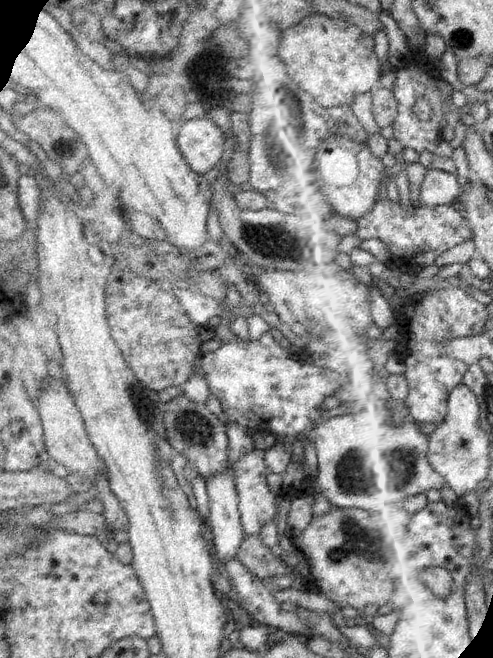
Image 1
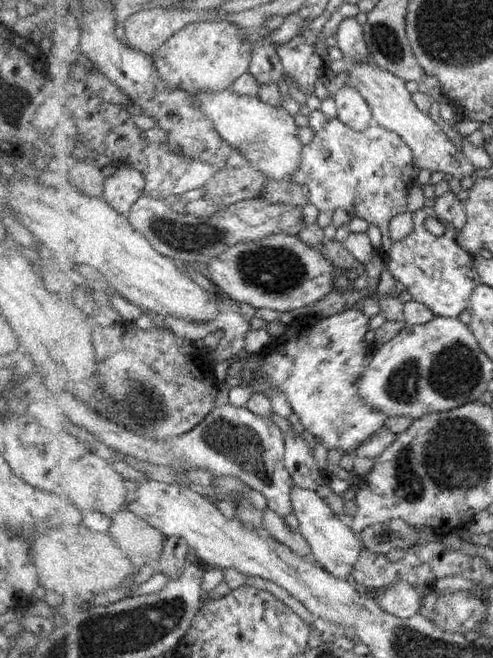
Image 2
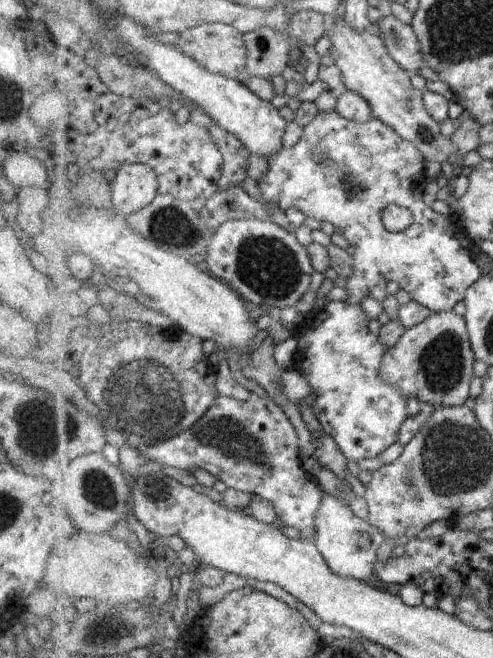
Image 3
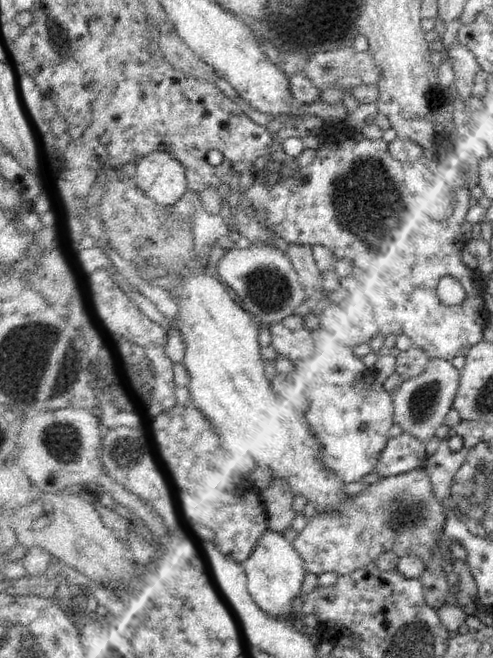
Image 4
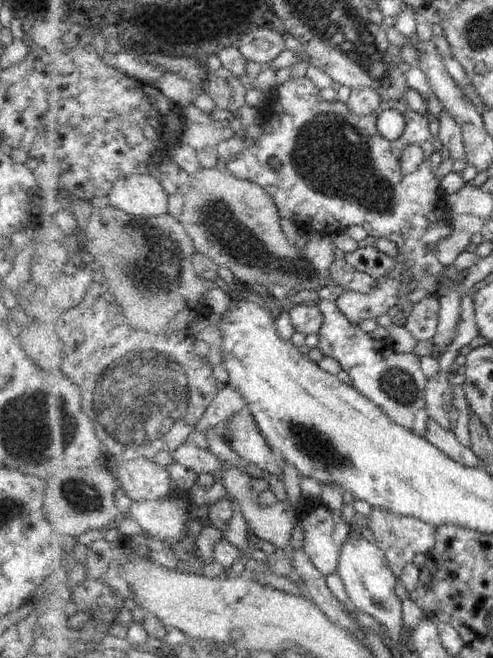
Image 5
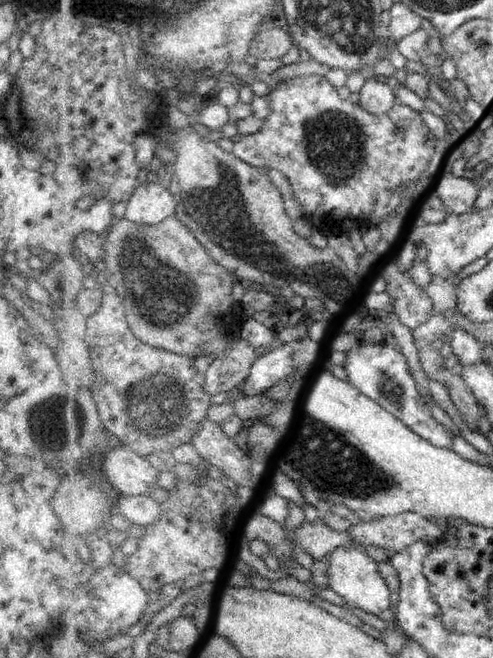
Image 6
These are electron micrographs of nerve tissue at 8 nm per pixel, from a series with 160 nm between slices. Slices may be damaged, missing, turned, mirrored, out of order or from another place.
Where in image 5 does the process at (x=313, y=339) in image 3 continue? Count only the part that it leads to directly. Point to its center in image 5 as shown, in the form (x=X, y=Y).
(x=392, y=378)

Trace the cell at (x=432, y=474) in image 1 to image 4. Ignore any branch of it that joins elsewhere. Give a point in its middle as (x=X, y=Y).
(x=422, y=405)

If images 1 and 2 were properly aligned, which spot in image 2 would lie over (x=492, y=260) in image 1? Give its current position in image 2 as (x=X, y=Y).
(x=432, y=163)

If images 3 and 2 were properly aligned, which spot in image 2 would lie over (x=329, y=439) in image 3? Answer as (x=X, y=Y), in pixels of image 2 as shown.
(x=314, y=441)

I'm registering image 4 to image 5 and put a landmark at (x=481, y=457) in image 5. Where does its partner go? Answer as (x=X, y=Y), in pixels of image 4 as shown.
(x=433, y=518)

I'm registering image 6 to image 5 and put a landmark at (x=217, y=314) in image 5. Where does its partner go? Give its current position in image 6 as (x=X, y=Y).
(x=228, y=321)

